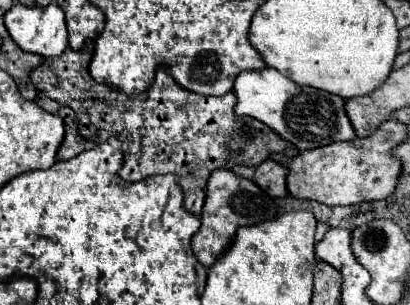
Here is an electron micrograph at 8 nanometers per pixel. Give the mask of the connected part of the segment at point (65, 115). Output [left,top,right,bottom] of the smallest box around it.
[57,106,95,160]

